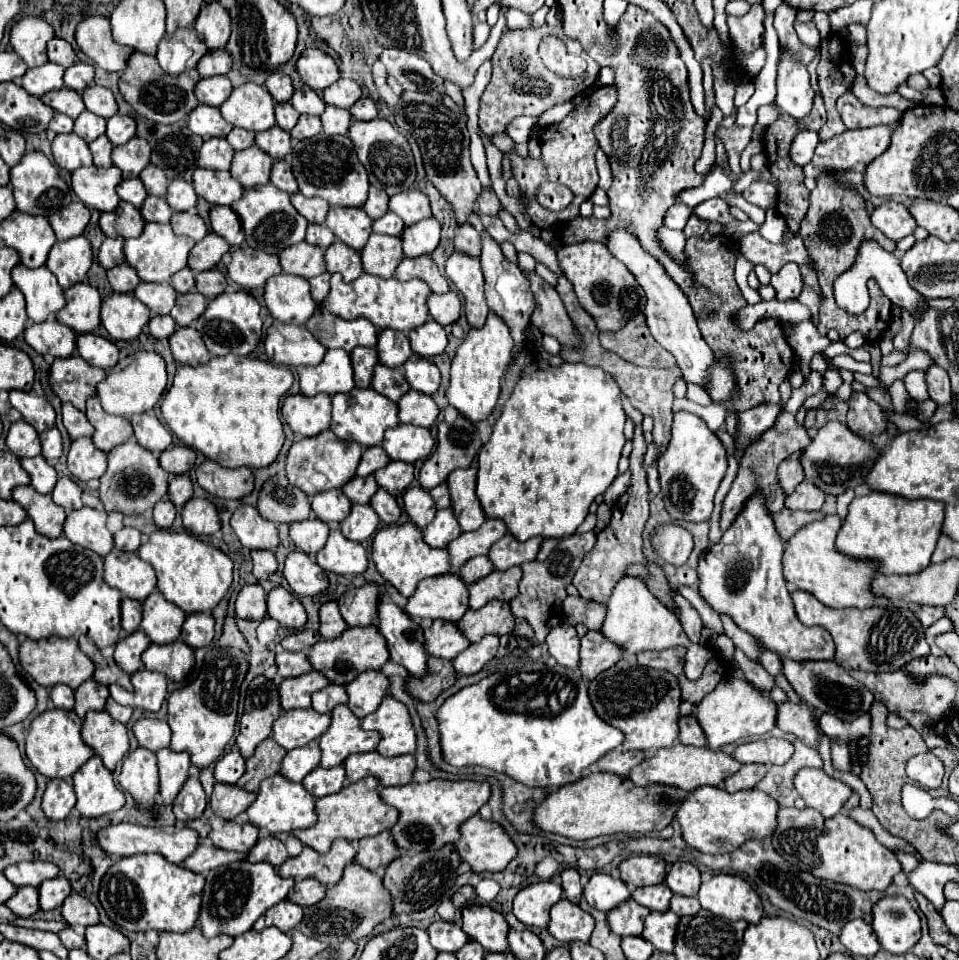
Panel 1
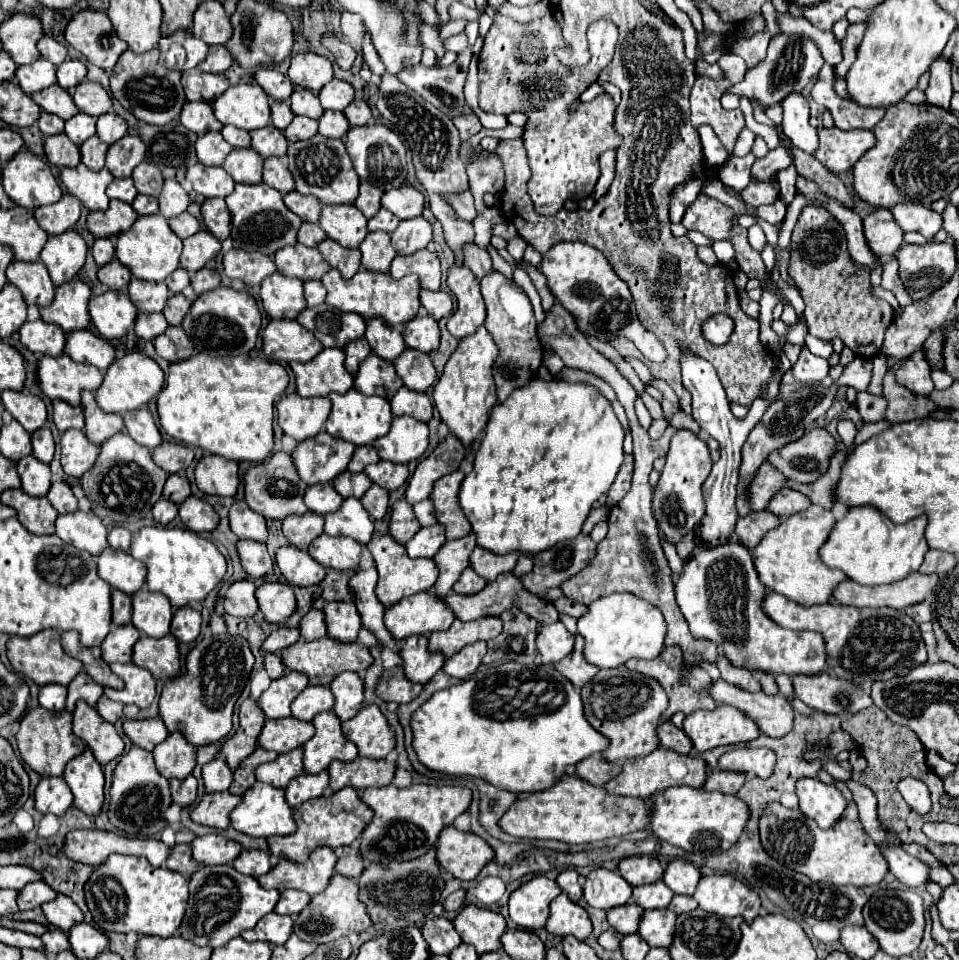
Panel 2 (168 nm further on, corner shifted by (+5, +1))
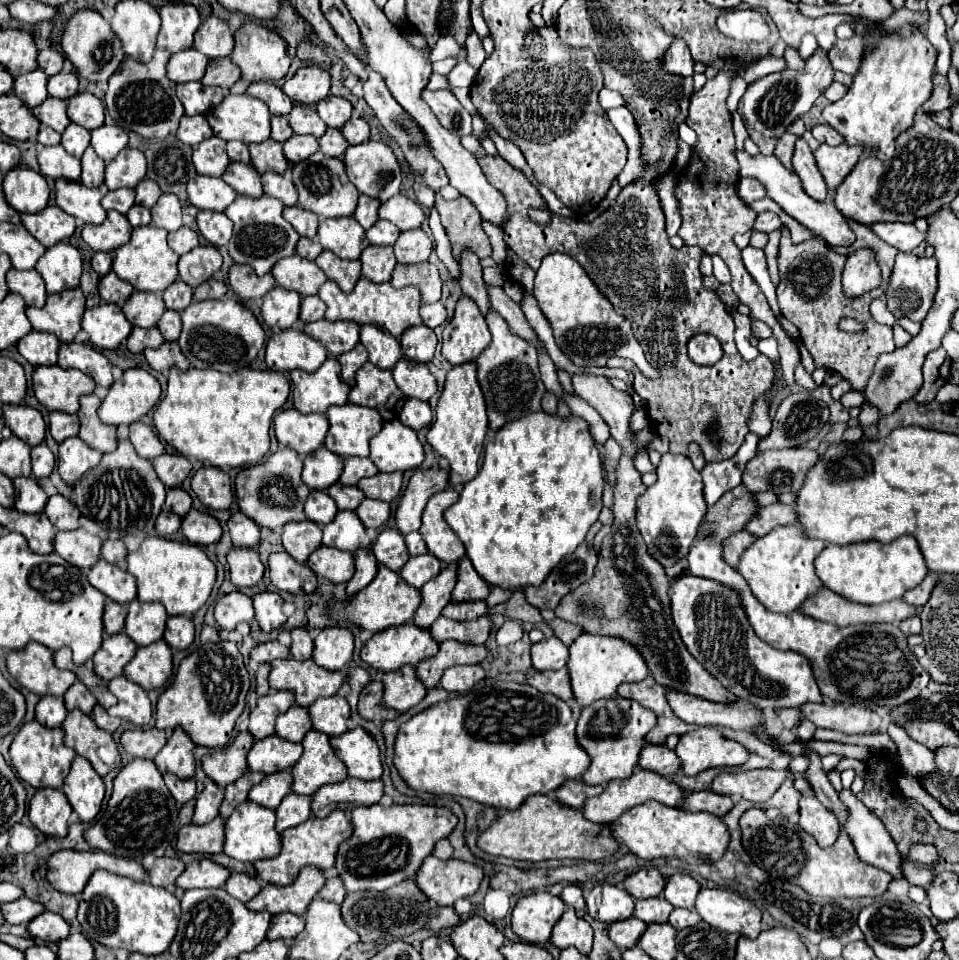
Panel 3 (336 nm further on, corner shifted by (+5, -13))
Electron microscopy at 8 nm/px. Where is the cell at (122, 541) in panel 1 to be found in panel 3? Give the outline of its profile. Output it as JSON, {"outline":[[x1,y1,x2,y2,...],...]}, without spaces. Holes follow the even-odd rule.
{"outline":[[108,540,102,546,102,558,108,560,110,564,118,564,124,566,126,564,126,546,122,540]]}

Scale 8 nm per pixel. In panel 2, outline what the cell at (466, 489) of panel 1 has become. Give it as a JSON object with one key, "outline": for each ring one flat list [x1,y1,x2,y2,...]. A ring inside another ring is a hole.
{"outline":[[460,470,446,474,434,482,434,490,430,494,436,520,444,526,448,540,456,540,470,534,470,522,466,522,466,516,458,506,458,490,462,480,464,474]]}

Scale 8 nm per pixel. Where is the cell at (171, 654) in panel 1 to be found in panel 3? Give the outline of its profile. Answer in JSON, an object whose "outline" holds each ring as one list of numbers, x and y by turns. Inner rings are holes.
{"outline":[[164,640,138,648,136,656,124,668,124,676,144,690,154,690,166,684,172,676,172,650]]}

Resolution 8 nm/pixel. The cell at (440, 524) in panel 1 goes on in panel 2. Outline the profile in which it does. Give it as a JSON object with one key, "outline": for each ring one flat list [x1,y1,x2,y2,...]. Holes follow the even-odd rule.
{"outline":[[434,524,430,528,422,528,414,534,414,538,406,544,406,552,410,558,432,558,438,548,446,542,446,536,442,534,442,526]]}

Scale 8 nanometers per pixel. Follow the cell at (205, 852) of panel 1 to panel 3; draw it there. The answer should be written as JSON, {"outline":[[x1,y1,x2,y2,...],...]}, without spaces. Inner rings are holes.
{"outline":[[162,856,156,860,156,864,148,870,148,882,154,886,164,886,172,888,176,884,176,878,184,872,184,862,180,858,168,858]]}

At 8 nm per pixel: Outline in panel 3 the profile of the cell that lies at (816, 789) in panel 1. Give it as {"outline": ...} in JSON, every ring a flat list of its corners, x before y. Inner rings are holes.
{"outline":[[802,796,800,800,800,828,816,838,816,842,826,848,838,838,838,818,826,806,820,804,816,796]]}

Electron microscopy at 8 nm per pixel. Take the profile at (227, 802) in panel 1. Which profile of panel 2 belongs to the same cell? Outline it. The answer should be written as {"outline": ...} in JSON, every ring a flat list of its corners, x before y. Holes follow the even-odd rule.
{"outline":[[230,792,204,794,200,804,190,812,190,818,196,824,226,830,230,826,230,810,234,810,240,800,240,796,234,796]]}

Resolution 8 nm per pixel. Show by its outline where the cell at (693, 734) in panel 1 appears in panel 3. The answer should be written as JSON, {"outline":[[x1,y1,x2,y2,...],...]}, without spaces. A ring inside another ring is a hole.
{"outline":[[646,744,642,748,638,766,646,768,646,770,654,770,662,776,674,776,680,770,676,752,670,750,666,744]]}

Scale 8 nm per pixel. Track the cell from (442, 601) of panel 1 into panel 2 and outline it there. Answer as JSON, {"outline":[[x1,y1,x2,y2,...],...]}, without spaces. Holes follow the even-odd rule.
{"outline":[[422,592,414,598,406,598,396,606,390,606,384,614,384,626,396,642,412,634,432,634,446,630,454,622,454,614,446,610,444,600,434,594]]}

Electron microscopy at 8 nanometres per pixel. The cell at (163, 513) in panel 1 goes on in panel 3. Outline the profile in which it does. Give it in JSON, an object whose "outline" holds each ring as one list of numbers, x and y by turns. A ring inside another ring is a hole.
{"outline":[[162,510,154,526,156,526,158,536,172,536,180,528,180,522,182,522,182,518,178,518,174,512]]}

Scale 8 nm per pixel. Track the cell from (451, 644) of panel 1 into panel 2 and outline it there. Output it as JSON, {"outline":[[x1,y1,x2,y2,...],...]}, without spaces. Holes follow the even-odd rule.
{"outline":[[410,636,400,644,404,676,414,684,426,684,444,664,444,658,426,650,428,636]]}

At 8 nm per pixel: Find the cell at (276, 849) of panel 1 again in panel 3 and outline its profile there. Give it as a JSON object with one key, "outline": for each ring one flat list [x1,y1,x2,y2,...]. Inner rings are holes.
{"outline":[[232,872,230,878,226,880,226,886,224,890,228,894,232,894,234,898,242,900,242,902,248,902,254,894,260,892,260,882,254,878,254,876,248,876,248,874,238,874,238,872]]}

